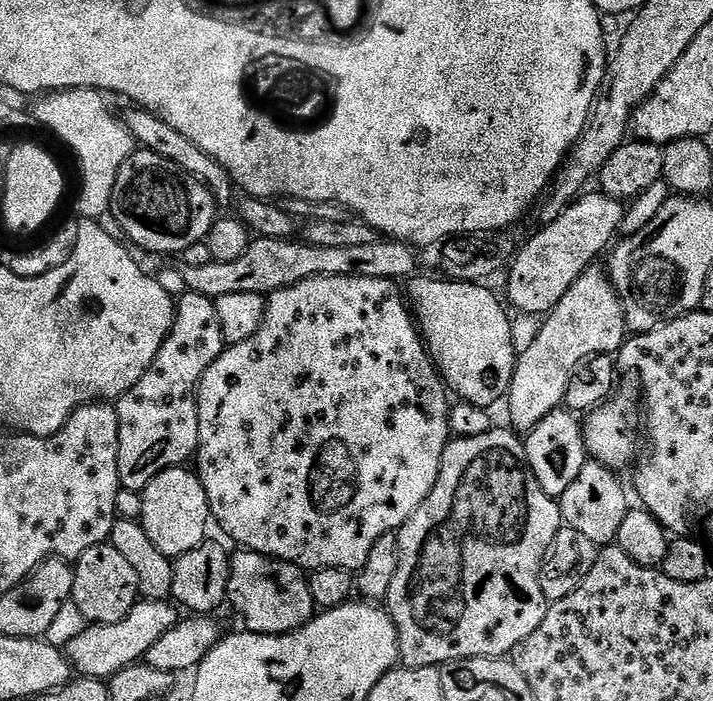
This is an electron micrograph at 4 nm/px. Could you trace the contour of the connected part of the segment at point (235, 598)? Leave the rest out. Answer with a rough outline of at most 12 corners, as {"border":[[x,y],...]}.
{"border":[[240,550],[227,603],[247,631],[297,632],[317,615],[305,569]]}

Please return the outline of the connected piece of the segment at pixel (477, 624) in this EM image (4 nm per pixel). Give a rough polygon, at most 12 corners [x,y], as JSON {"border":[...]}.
{"border":[[449,439],[396,532],[403,667],[542,626],[562,526],[524,440]]}

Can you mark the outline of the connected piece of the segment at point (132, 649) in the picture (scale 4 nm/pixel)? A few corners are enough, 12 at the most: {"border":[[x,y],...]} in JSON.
{"border":[[141,599],[113,624],[89,623],[66,649],[80,676],[109,681],[141,663],[178,622]]}

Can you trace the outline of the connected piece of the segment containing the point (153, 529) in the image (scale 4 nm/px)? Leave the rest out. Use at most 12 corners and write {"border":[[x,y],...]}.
{"border":[[187,467],[146,485],[140,524],[170,558],[205,543],[206,490]]}

